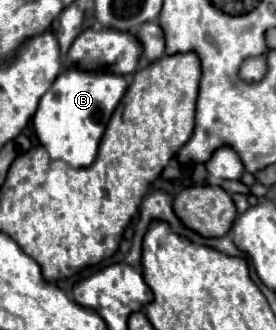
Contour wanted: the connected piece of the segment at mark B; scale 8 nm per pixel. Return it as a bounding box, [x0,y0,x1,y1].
[32,69,126,167]

